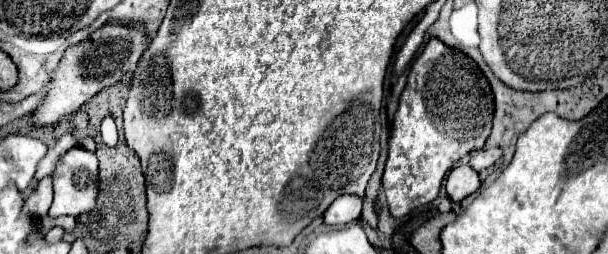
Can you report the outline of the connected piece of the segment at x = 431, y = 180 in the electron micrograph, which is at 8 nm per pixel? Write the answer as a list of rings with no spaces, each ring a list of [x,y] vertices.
[[[431,38],[425,44],[423,52],[411,64],[407,86],[399,98],[399,108],[395,112],[393,128],[389,134],[389,158],[383,174],[383,188],[391,216],[401,218],[417,206],[429,204],[437,198],[441,180],[445,178],[447,170],[451,170],[453,164],[461,160],[465,154],[483,148],[491,132],[493,112],[493,92],[489,82],[485,90],[485,74],[479,70],[479,66],[461,50],[443,44],[439,38]]]

